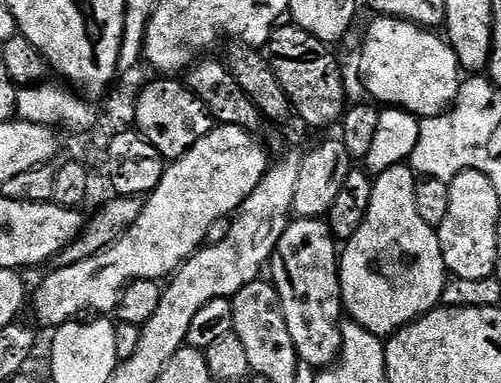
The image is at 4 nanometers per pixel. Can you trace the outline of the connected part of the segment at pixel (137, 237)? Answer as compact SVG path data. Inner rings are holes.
M217 125L213 130L211 130L211 132L209 132L209 134L202 136L202 140L198 140L198 144L194 144L194 148L187 150L181 158L175 159L175 161L165 169L162 180L158 184L158 188L154 188L151 194L147 195L144 207L142 208L142 216L138 216L138 220L134 220L134 224L131 228L127 230L127 232L125 232L114 245L108 246L102 252L98 252L98 256L90 256L90 260L82 260L78 264L70 264L61 270L53 269L51 271L52 274L45 276L44 283L42 283L36 290L36 299L34 299L33 302L31 299L30 302L30 306L33 306L33 308L36 309L37 320L35 319L35 321L39 323L41 327L44 325L50 326L50 328L57 328L64 323L79 319L81 315L83 315L80 314L83 310L97 310L95 313L100 316L111 315L116 309L116 305L122 296L122 292L134 280L164 280L175 274L176 271L180 269L180 265L182 265L190 255L196 253L201 246L205 245L208 233L210 232L210 224L214 224L214 220L218 220L219 218L228 218L235 214L236 209L246 200L246 196L250 196L250 192L254 192L254 188L258 188L262 176L269 168L270 159L268 159L269 151L266 149L266 146L266 151L264 151L263 144L260 143L256 137L257 135L253 133L253 131L244 130L241 126L222 125Z

